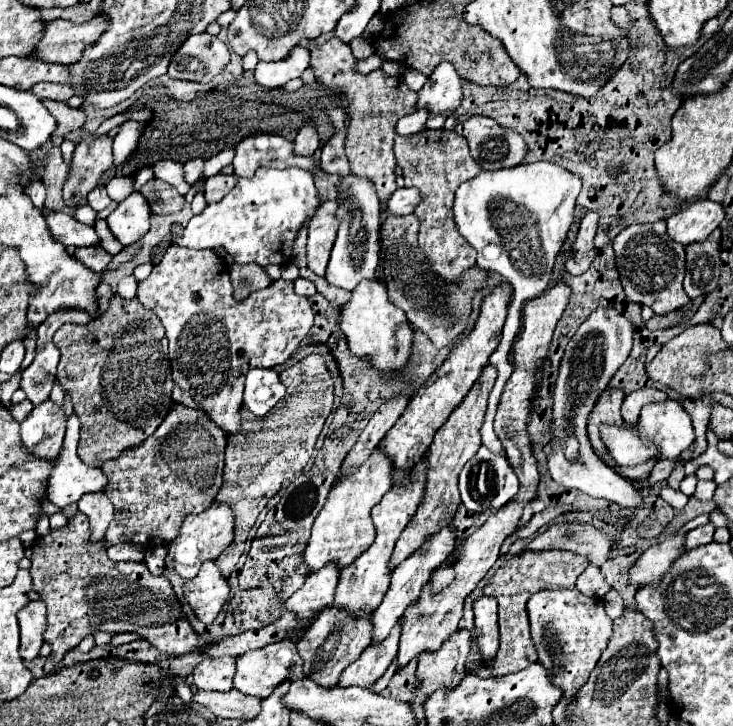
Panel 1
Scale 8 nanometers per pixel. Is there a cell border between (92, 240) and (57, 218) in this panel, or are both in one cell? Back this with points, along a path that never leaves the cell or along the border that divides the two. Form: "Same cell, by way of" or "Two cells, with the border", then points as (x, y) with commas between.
Same cell, by way of (81, 238)

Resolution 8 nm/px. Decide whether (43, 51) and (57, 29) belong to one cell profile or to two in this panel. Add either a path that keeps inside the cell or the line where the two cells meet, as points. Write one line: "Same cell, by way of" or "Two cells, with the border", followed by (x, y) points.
Same cell, by way of (47, 40)

